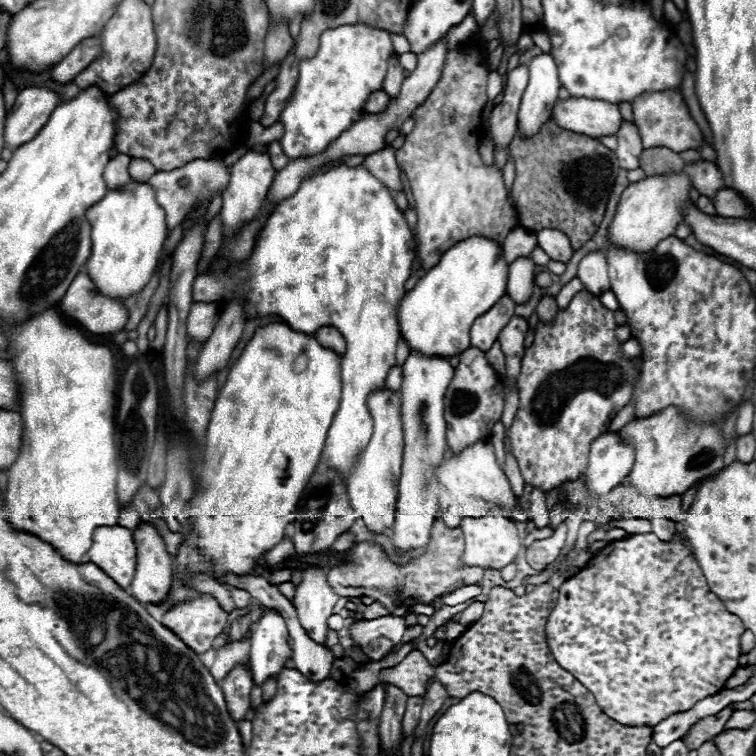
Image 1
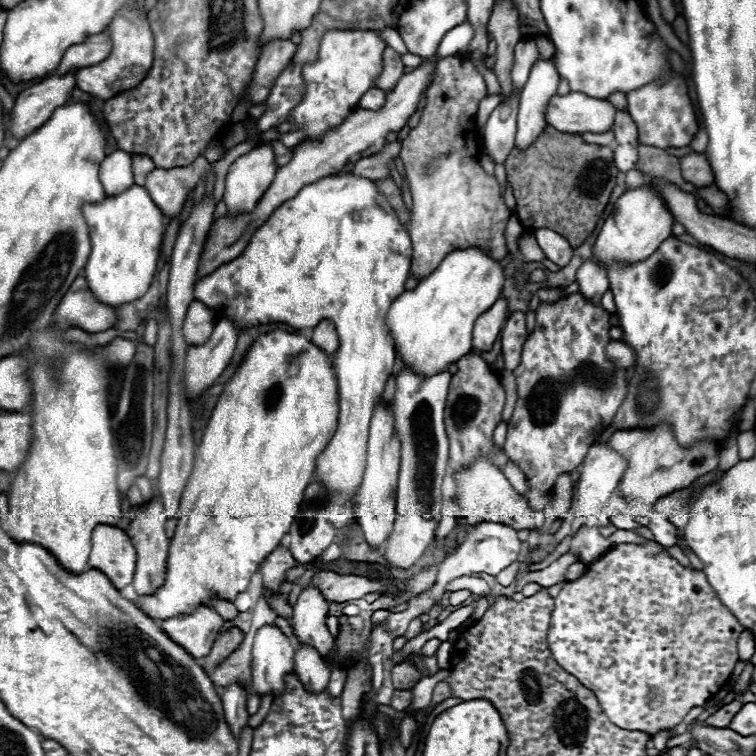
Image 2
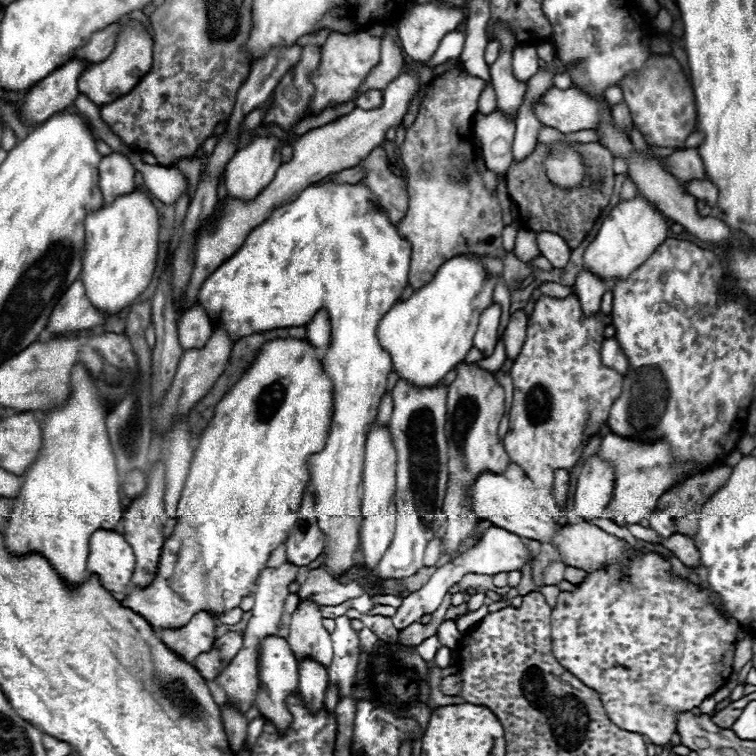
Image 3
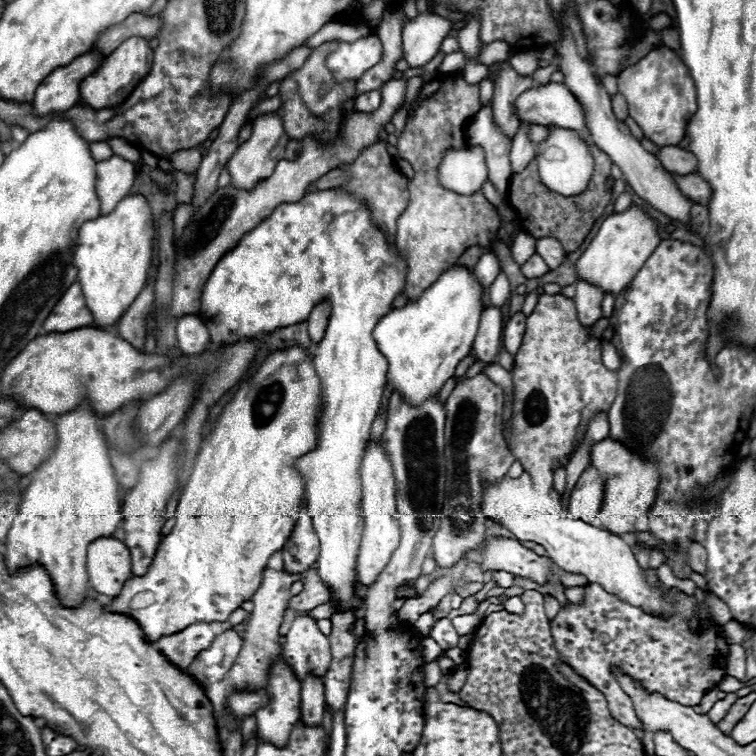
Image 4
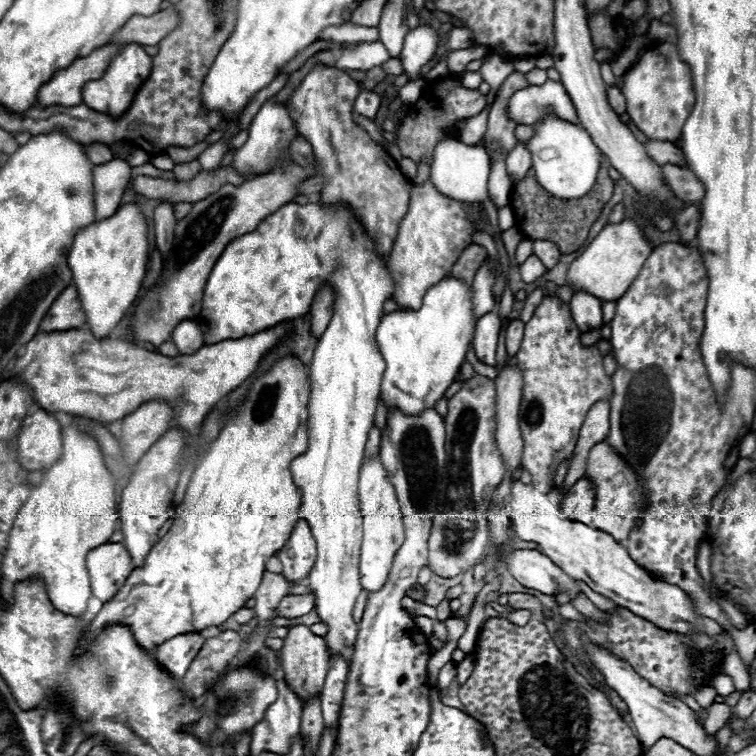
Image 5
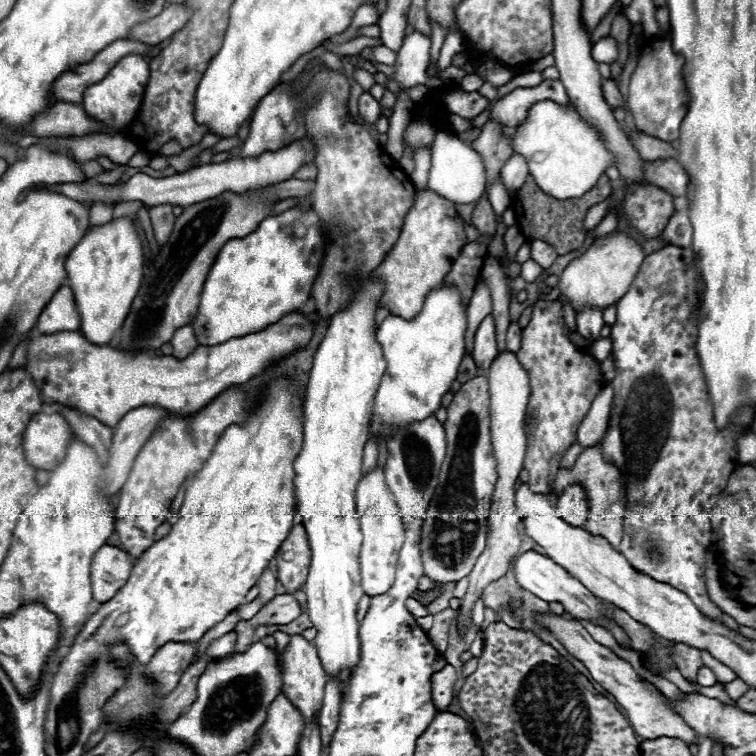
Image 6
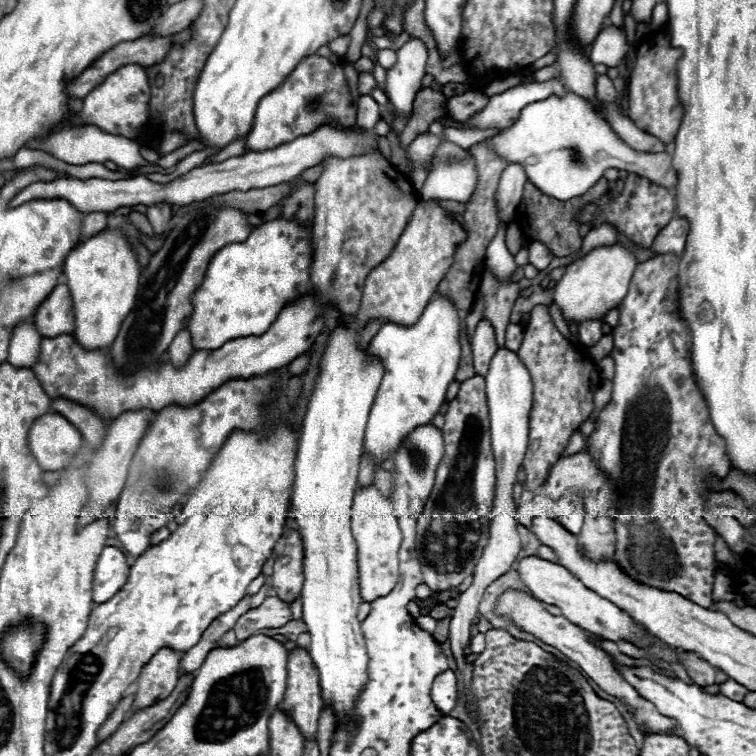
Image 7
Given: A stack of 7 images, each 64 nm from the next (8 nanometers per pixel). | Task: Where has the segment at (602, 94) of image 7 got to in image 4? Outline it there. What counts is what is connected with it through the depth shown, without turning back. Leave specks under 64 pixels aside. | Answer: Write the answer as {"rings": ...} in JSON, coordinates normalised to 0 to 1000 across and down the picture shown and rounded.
{"rings":[[[815,124],[815,127],[810,130],[810,148],[812,148],[812,153],[815,153],[820,161],[825,161],[825,159],[831,156],[831,140],[828,140],[825,127]]]}

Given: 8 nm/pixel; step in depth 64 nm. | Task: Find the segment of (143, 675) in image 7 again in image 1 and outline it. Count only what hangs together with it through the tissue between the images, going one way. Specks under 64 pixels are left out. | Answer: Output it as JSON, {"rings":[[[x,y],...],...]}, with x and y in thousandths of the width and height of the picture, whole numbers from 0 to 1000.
{"rings":[[[259,786],[225,807],[212,817],[220,831],[228,831],[243,852],[249,852],[259,865],[280,857],[286,841],[302,831],[302,810],[294,807],[286,791],[275,786]]]}

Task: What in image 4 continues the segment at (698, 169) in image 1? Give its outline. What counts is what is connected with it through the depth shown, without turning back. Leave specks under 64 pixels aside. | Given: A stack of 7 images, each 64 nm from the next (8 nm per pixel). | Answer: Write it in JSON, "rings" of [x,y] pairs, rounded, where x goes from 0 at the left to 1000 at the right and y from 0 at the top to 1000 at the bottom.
{"rings":[[[878,193],[876,201],[870,204],[870,212],[889,230],[899,230],[899,233],[923,230],[923,214],[921,214],[918,204],[910,198],[902,198],[897,193]]]}

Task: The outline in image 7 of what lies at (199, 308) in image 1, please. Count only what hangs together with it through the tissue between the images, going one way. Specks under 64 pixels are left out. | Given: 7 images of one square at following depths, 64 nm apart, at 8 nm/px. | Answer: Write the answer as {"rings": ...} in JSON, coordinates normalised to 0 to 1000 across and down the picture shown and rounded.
{"rings":[[[238,437],[233,442],[233,447],[228,450],[228,455],[222,460],[222,468],[225,468],[222,476],[233,484],[243,484],[249,479],[249,474],[257,468],[257,458],[254,458],[254,447],[251,447],[249,437]]]}

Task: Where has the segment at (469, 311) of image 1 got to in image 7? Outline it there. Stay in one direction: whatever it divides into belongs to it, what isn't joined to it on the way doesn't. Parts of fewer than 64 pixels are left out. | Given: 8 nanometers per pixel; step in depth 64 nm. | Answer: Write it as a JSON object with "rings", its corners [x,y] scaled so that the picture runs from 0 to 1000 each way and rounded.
{"rings":[[[577,389],[574,394],[569,394],[569,399],[563,402],[561,413],[550,429],[532,431],[532,429],[521,429],[521,426],[508,426],[505,434],[500,437],[500,442],[489,452],[489,466],[503,471],[503,476],[508,476],[508,500],[503,505],[503,513],[497,519],[492,545],[487,553],[484,577],[481,577],[481,595],[487,601],[492,601],[492,606],[497,611],[503,611],[519,601],[519,593],[524,593],[524,587],[529,587],[529,582],[540,571],[545,571],[545,566],[550,566],[556,561],[566,561],[582,545],[582,537],[590,526],[590,516],[603,497],[608,466],[611,466],[611,460],[608,460],[608,421],[606,421],[606,410],[603,410],[601,399],[590,392]]]}

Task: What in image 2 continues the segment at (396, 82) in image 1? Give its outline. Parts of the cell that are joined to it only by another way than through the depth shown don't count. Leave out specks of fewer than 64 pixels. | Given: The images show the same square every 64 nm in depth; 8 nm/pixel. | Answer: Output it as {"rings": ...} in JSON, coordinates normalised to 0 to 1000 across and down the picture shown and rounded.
{"rings":[[[513,61],[513,63],[508,66],[508,93],[505,93],[505,98],[500,101],[497,114],[500,114],[503,119],[516,122],[516,119],[524,114],[524,108],[529,106],[532,98],[534,98],[534,85],[532,85],[532,79],[529,79],[529,71],[524,71],[524,69]]]}

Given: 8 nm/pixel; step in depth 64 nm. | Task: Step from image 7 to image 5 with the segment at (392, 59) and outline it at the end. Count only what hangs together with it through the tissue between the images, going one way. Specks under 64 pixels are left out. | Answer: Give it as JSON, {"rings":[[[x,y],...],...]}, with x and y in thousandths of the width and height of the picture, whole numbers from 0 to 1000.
{"rings":[[[497,53],[497,56],[479,56],[468,63],[452,63],[442,87],[450,95],[463,98],[466,93],[484,95],[487,90],[503,87],[511,79],[516,79],[513,66],[508,63],[508,58],[503,58],[503,53]]]}

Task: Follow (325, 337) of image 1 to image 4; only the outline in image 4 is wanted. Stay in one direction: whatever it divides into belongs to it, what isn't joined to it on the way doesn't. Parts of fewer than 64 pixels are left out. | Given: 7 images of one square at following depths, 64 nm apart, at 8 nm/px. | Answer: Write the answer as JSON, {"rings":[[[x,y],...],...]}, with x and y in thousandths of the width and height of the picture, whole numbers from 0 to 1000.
{"rings":[[[426,399],[413,410],[413,415],[407,421],[407,442],[415,455],[426,452],[431,434],[434,434],[434,421],[437,421],[437,402],[434,399]]]}

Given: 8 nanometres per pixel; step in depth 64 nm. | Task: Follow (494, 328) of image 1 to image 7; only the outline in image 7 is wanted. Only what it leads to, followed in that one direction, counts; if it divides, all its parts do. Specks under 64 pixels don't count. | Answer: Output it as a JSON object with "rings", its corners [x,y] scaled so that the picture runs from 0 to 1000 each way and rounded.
{"rings":[[[638,423],[630,431],[630,439],[624,444],[624,474],[627,474],[630,495],[640,497],[646,492],[646,481],[656,468],[656,463],[659,463],[659,455],[653,447],[653,434],[648,423]]]}

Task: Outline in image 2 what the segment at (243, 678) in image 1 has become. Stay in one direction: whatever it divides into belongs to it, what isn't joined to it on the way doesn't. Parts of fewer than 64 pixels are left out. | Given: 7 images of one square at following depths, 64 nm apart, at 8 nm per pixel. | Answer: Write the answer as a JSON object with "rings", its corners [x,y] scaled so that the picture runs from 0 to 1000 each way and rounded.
{"rings":[[[315,902],[294,910],[294,931],[296,931],[296,950],[304,958],[304,966],[310,974],[317,971],[317,966],[328,958],[328,939],[325,939],[328,915]]]}

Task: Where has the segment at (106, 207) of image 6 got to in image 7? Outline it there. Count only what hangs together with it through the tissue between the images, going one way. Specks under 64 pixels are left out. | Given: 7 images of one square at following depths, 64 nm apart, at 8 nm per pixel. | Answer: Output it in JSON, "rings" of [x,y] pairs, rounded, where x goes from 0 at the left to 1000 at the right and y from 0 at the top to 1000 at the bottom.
{"rings":[[[119,280],[119,283],[114,283],[106,317],[114,317],[116,312],[124,312],[127,307],[138,304],[140,294],[143,294],[143,280]]]}

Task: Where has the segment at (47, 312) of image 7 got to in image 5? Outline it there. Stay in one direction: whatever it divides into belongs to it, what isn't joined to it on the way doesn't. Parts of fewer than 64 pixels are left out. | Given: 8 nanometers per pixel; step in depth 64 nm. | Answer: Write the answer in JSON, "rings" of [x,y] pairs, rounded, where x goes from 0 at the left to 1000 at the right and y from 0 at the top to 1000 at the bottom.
{"rings":[[[90,378],[77,394],[74,402],[63,410],[63,418],[53,426],[56,439],[85,439],[85,437],[98,437],[108,434],[114,429],[114,415],[108,410],[108,399],[103,394],[101,378]]]}

